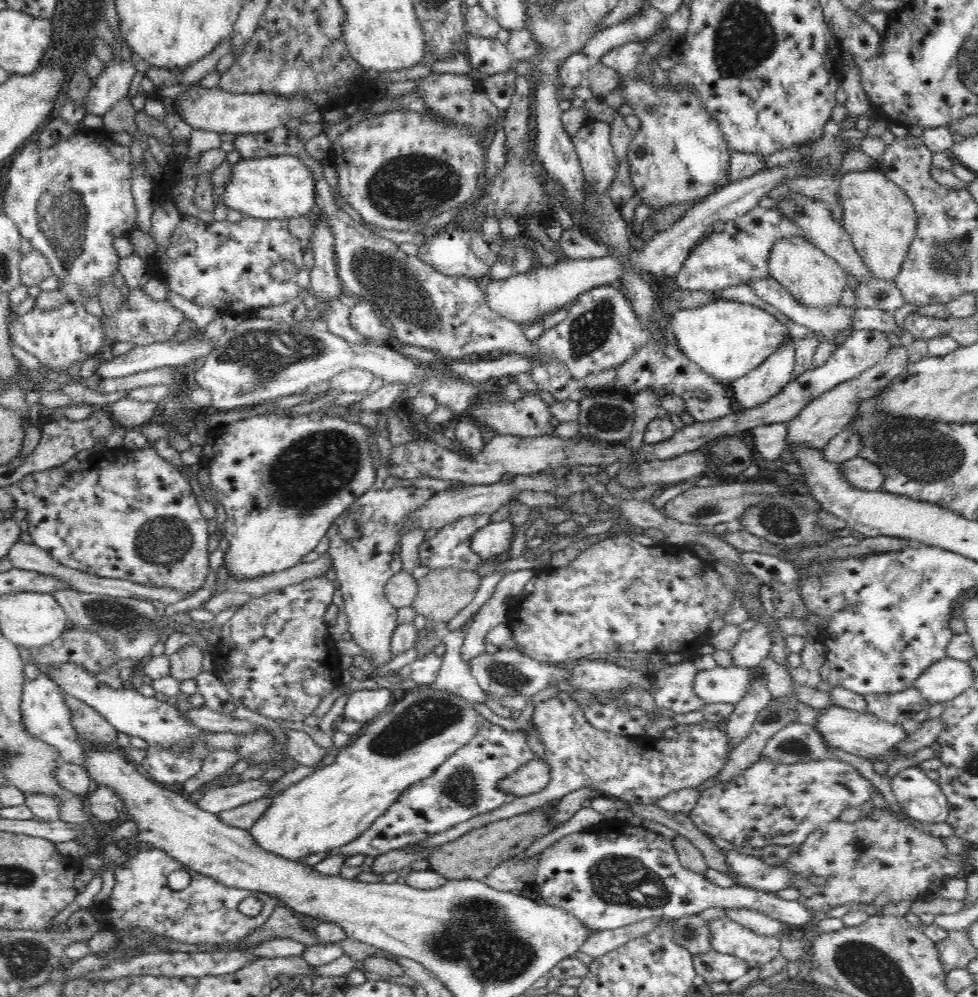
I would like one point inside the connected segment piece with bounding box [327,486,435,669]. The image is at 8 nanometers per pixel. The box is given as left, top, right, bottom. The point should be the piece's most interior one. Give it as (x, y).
(365, 541)

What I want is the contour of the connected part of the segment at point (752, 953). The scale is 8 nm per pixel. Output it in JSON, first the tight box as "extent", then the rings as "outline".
{"extent":[708,917,780,968],"outline":[[[728,917],[708,920],[708,927],[712,929],[711,948],[744,960],[750,968],[768,964],[780,954],[779,938],[760,936]]]}

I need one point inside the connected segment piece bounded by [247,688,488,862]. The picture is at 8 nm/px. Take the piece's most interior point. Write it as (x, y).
(331, 807)

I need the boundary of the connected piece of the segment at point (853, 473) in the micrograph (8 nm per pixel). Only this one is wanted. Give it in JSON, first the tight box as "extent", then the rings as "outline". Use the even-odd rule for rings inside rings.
{"extent":[841,456,884,491],"outline":[[[856,456],[841,466],[843,477],[858,490],[880,491],[884,484],[884,473],[876,464]]]}

